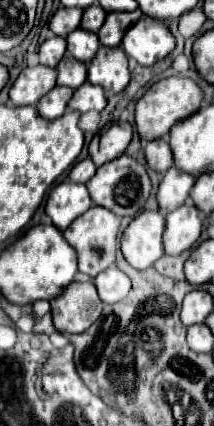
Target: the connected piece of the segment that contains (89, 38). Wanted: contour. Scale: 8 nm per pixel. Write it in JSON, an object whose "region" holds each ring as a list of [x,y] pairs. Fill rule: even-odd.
{"region":[[[76,28],[66,36],[66,40],[68,40],[68,52],[80,62],[90,62],[92,56],[98,52],[98,36],[94,32]]]}

